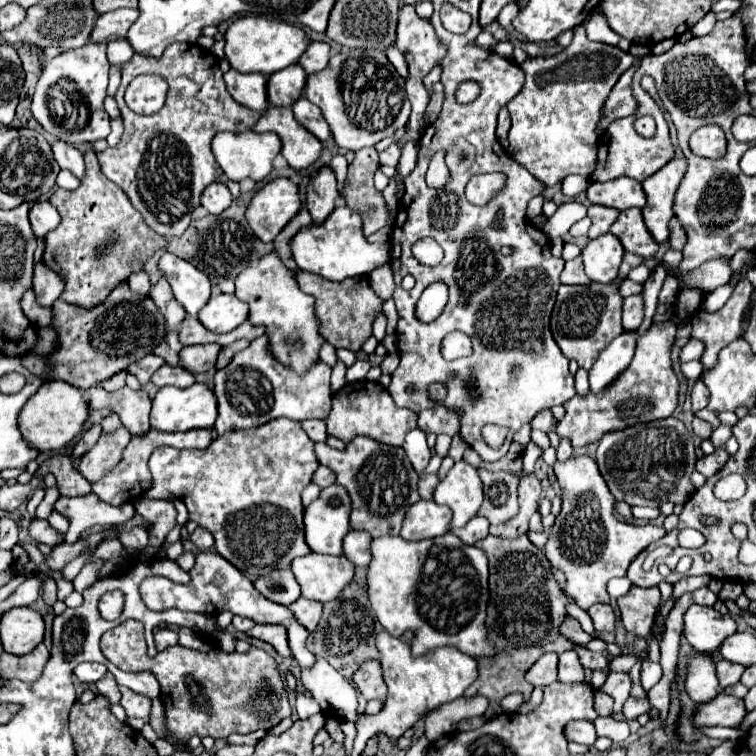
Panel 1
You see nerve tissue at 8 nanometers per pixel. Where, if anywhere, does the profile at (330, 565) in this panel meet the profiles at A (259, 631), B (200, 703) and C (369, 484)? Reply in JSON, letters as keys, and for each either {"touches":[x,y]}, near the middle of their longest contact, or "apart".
{"A":"apart","B":"apart","C":"apart"}

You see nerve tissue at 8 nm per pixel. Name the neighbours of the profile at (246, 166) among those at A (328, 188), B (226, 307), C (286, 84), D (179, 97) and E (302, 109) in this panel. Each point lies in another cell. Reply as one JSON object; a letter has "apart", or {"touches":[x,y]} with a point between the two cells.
{"A":"apart","B":"apart","C":"apart","D":{"touches":[211,148]},"E":"apart"}

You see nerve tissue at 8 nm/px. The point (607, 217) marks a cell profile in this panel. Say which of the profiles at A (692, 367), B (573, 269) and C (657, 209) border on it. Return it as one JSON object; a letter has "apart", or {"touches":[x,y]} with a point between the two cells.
{"A":"apart","B":"apart","C":"apart"}

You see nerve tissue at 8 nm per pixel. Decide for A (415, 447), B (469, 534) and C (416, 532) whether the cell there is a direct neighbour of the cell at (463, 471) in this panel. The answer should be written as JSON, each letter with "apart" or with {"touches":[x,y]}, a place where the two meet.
{"A":"apart","B":{"touches":[465,524]},"C":{"touches":[448,508]}}

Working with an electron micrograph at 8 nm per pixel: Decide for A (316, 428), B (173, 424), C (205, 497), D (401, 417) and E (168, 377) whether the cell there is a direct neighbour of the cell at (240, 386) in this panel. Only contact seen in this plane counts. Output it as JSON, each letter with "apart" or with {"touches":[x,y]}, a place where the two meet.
{"A":{"touches":[312,419]},"B":{"touches":[216,406]},"C":{"touches":[260,425]},"D":{"touches":[331,406]},"E":"apart"}

